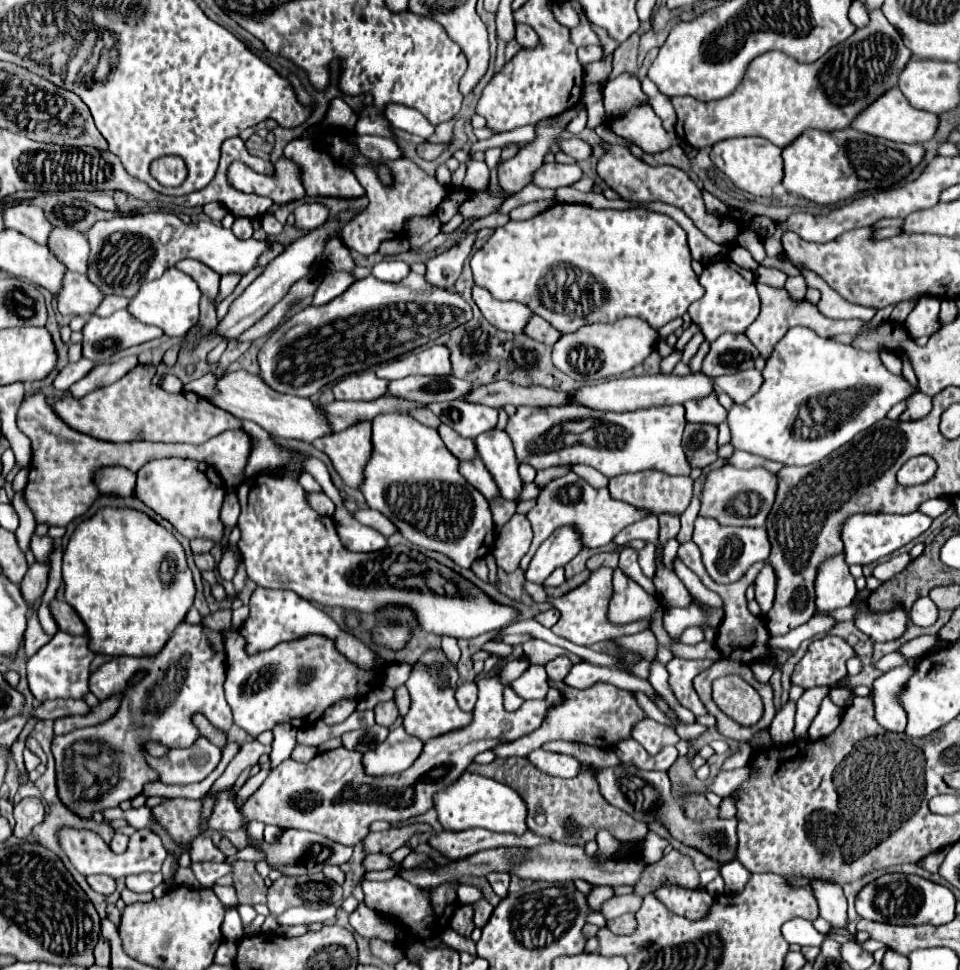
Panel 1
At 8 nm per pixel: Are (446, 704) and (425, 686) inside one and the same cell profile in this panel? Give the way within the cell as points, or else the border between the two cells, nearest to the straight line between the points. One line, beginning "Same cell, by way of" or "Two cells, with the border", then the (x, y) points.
Same cell, by way of (437, 697)

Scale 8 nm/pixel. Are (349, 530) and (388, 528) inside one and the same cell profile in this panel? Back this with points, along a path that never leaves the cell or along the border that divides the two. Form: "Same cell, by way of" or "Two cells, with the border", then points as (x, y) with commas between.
Two cells, with the border (350, 513), (353, 520), (359, 521), (362, 525), (372, 527), (372, 529), (377, 529), (380, 533), (391, 539)

